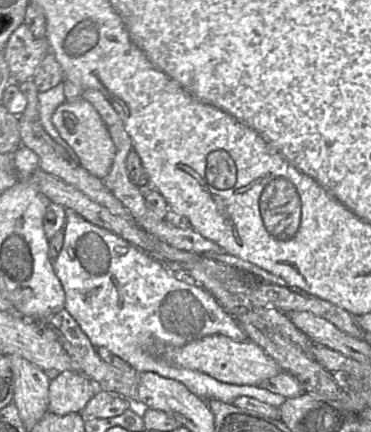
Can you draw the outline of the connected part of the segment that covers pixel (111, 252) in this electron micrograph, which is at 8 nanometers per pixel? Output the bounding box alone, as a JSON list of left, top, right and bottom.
[53,210,286,408]

